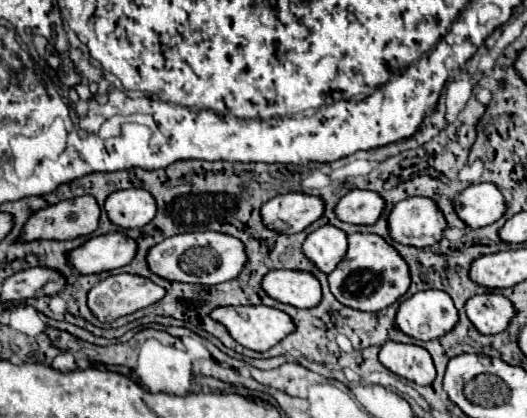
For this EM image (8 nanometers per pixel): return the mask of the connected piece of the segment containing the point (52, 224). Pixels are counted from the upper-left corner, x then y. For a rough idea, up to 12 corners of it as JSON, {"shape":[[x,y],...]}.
{"shape":[[94,198],[34,212],[18,242],[74,240],[98,228]]}

